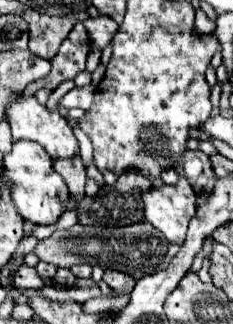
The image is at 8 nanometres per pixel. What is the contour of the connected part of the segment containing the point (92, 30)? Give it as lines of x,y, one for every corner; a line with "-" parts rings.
99,16
99,18
87,18
85,22
85,28
89,32
89,38
91,38
91,44
97,46
99,50
103,50
105,46
111,44
111,38
115,34
115,30
119,28
115,20
107,18
107,16

